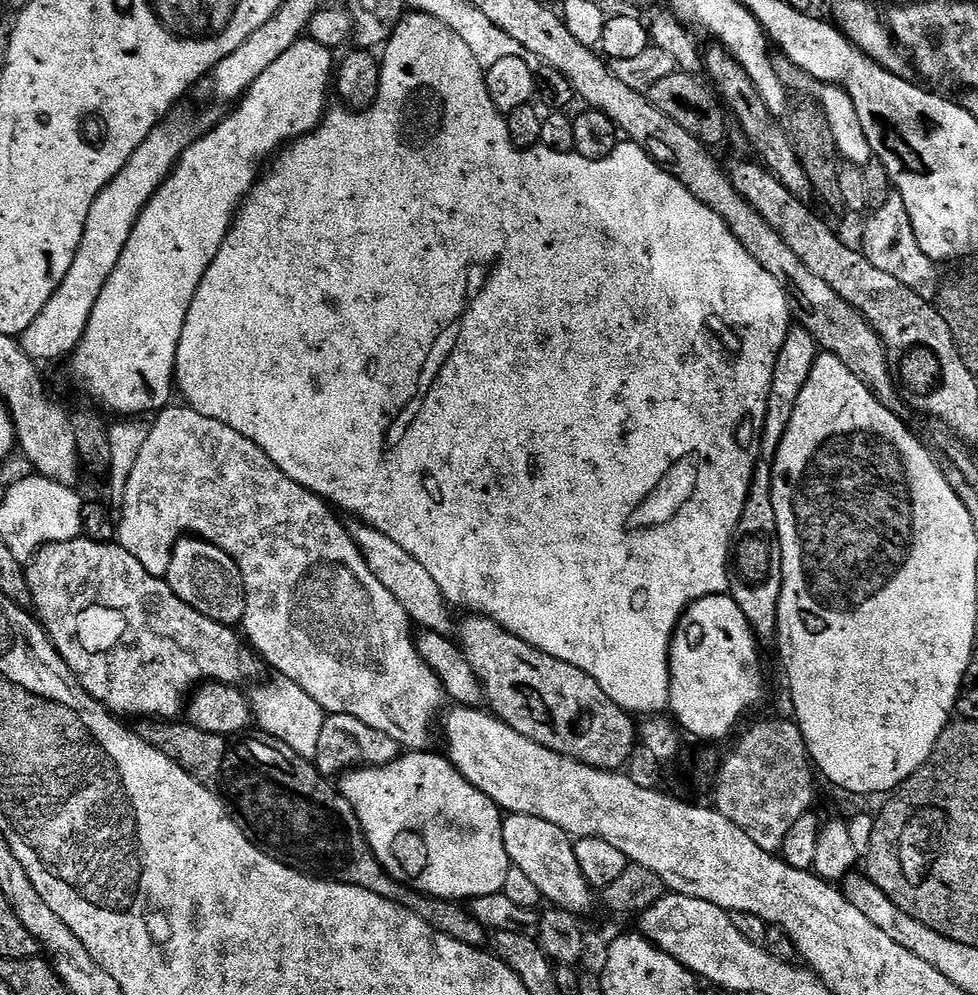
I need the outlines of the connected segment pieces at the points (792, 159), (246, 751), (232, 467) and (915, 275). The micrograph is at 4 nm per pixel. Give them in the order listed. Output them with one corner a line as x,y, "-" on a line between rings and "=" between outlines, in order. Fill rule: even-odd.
717,42
710,44
703,53
704,72
716,85
725,105
731,110
735,119
736,116
740,119
740,126
756,147
764,167
769,172
773,172
787,188
795,189
797,186
807,185
808,175
803,162
798,158
796,147
793,146
788,129
782,123
781,117
770,112
765,99
758,94
758,88
747,74
747,70
737,62
736,58
723,45
=
144,718
139,721
138,734
150,746
167,754
175,764
191,772
197,780
219,789
227,803
240,811
239,819
247,825
251,835
281,861
305,873
342,884
353,884
392,900
410,909
415,916
421,916
435,932
446,934
458,942
472,944
479,949
487,945
484,943
488,936
490,940
489,929
478,922
478,918
474,918
471,907
455,900
425,895
401,882
380,863
370,842
358,830
356,814
351,807
324,808
328,800
338,796
337,789
335,792
332,788
312,784
313,769
302,762
291,748
281,747
279,743
260,734
223,736
198,730
190,722
180,723
-
291,776
300,780
300,792
291,792
286,785
272,781
288,780
=
169,406
155,413
150,438
142,445
142,450
138,454
138,462
134,462
134,470
130,470
130,478
123,484
122,492
124,492
124,513
119,513
118,516
118,543
121,548
134,554
149,574
161,578
167,577
172,549
181,540
183,532
215,544
223,552
234,557
236,565
244,574
244,587
248,597
246,598
246,614
242,621
242,632
247,643
267,663
269,660
280,671
277,673
283,679
293,680
295,684
302,686
302,690
306,690
306,694
310,694
310,698
314,698
314,702
318,702
318,706
322,706
325,713
350,714
354,718
366,722
366,726
374,726
374,730
382,730
384,734
397,740
401,749
424,750
431,745
428,743
432,740
432,727
435,724
437,727
438,717
445,707
444,685
436,676
435,670
424,661
422,654
416,649
414,631
412,632
412,628
414,629
412,617
396,601
396,596
390,594
390,590
386,590
386,586
382,586
382,582
378,582
374,570
370,570
363,552
356,545
351,531
346,527
346,524
344,528
343,522
335,516
337,513
330,507
329,501
291,480
257,444
250,442
250,438
238,434
238,430
218,422
212,416
203,416
198,410
187,406
181,406
181,408
=
897,194
889,195
883,203
885,204
864,224
864,244
862,243
864,257
874,266
878,266
878,270
886,270
886,274
907,284
923,300
935,301
942,276
936,273
938,264
927,257
918,244
906,203

